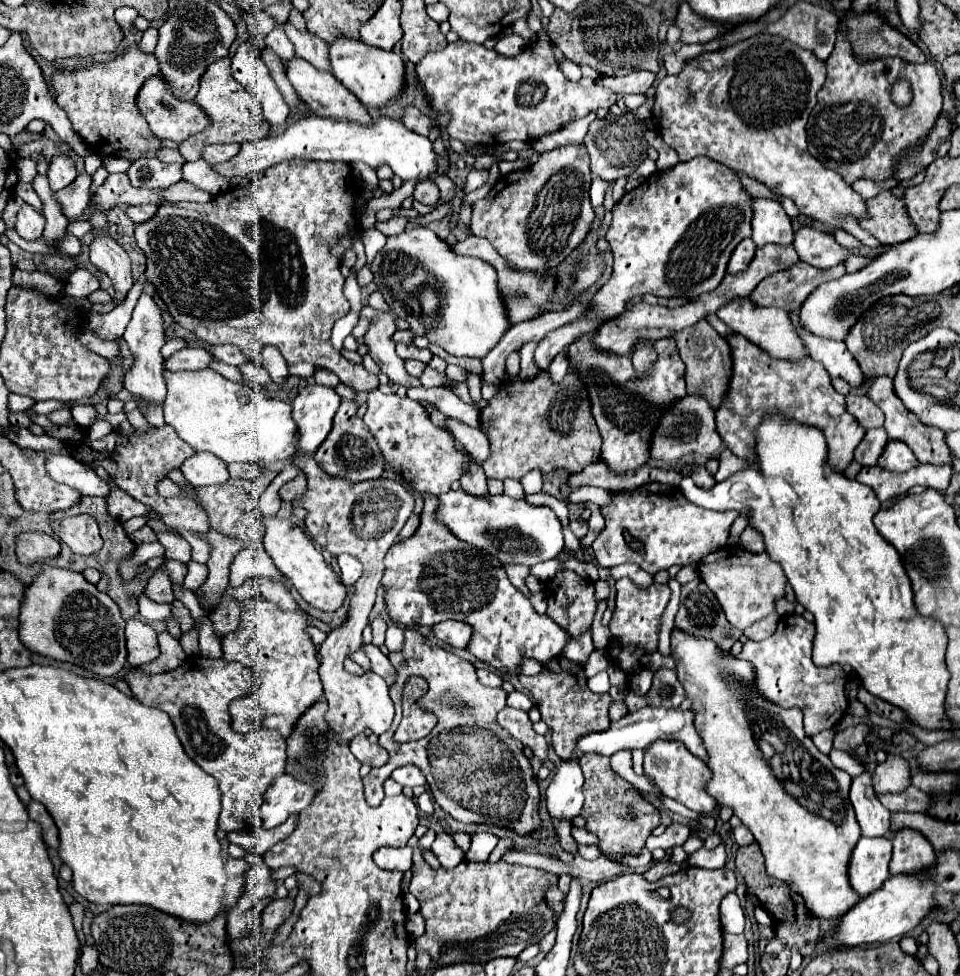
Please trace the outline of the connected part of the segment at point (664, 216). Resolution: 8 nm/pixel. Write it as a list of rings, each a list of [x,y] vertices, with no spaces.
[[[692,158],[690,162],[680,162],[680,164],[676,164],[674,168],[666,170],[666,172],[656,172],[656,174],[652,174],[652,176],[646,178],[638,188],[634,188],[632,192],[624,194],[622,200],[620,200],[620,202],[614,206],[614,210],[612,210],[612,226],[610,226],[610,230],[608,230],[608,234],[606,234],[606,240],[610,242],[610,248],[612,248],[612,254],[614,254],[614,272],[612,272],[612,278],[608,280],[608,284],[604,284],[604,286],[596,292],[596,296],[592,298],[592,308],[590,308],[590,312],[588,312],[582,320],[576,320],[574,324],[568,324],[568,326],[564,326],[564,328],[552,330],[552,332],[538,344],[538,348],[536,348],[536,352],[534,352],[536,366],[538,366],[540,370],[546,370],[546,368],[550,366],[550,362],[554,360],[554,356],[560,354],[564,348],[568,348],[568,344],[570,344],[572,340],[580,338],[582,334],[586,334],[586,332],[590,332],[590,330],[596,330],[598,326],[602,326],[602,320],[606,320],[608,316],[616,316],[616,314],[624,312],[624,304],[626,304],[632,296],[654,294],[654,296],[658,296],[658,298],[674,298],[674,296],[698,298],[700,294],[714,290],[714,288],[720,284],[720,280],[726,276],[726,266],[728,266],[728,260],[730,260],[732,250],[734,250],[744,238],[750,238],[750,236],[752,236],[752,196],[744,190],[740,178],[738,178],[736,172],[730,170],[728,166],[724,166],[724,164],[716,162],[716,160],[710,160],[710,158]]]

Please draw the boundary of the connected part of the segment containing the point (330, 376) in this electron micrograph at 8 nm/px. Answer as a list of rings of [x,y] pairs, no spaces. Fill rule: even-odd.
[[[322,368],[316,370],[314,379],[317,384],[323,386],[336,387],[340,383],[339,378],[334,373]]]

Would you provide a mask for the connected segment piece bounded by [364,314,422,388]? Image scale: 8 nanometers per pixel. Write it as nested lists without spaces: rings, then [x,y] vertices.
[[[380,314],[380,318],[372,320],[372,326],[364,336],[366,346],[370,348],[370,356],[380,366],[380,370],[390,378],[390,382],[406,386],[406,388],[422,386],[420,378],[412,378],[406,372],[404,360],[396,354],[396,350],[394,350],[396,344],[392,340],[394,332],[396,332],[396,324],[390,314]]]

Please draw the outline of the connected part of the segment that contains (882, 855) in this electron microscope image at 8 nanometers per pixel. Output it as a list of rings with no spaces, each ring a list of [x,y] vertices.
[[[860,838],[850,860],[850,884],[860,898],[880,890],[884,880],[890,878],[888,862],[892,858],[890,838]]]

